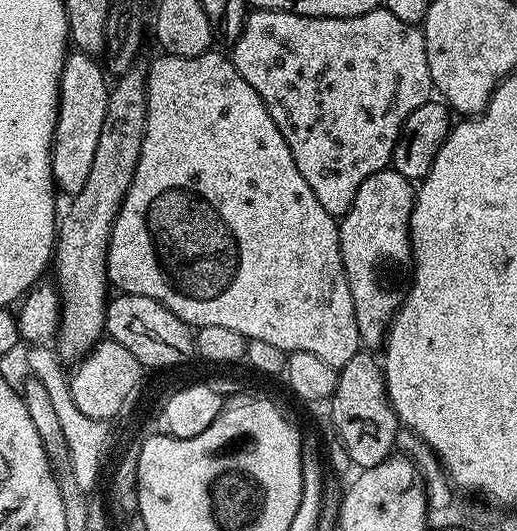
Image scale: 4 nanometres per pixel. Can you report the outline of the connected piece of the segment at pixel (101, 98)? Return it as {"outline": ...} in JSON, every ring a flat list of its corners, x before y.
{"outline":[[74,49,67,54,58,86,58,120,54,130,54,148,50,151,54,185,66,197,73,197,84,189,88,172,92,170,92,156,100,141,104,113,108,113,111,84,106,83,107,72,95,56]]}

